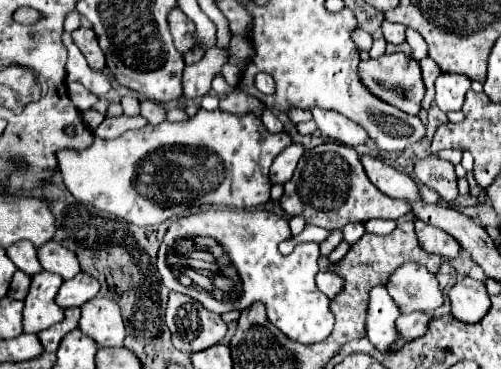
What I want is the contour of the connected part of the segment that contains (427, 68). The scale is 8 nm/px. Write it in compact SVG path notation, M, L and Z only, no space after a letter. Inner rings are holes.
M429 56L423 58L419 64L426 87L426 92L423 98L423 109L429 109L431 107L431 102L435 97L434 82L442 72L439 66Z

